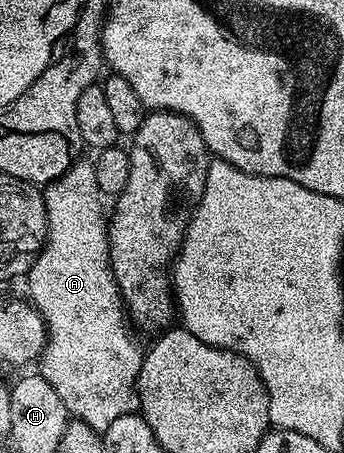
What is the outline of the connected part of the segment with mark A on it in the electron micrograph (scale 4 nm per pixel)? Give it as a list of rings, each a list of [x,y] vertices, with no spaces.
[[[85,157],[78,158],[55,181],[44,184],[43,196],[47,211],[45,243],[27,276],[28,298],[45,322],[45,347],[41,350],[39,373],[47,385],[59,393],[59,401],[63,401],[72,418],[104,433],[111,421],[138,410],[137,378],[143,358],[143,347],[133,340],[129,332],[127,312],[117,290],[113,266],[109,263],[107,203],[99,189],[99,181],[95,181],[92,162]]]

